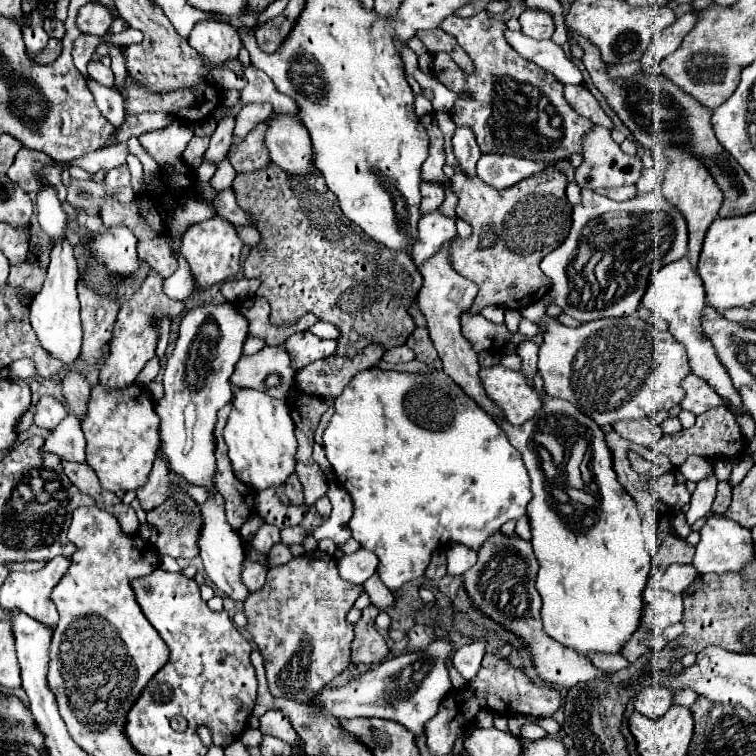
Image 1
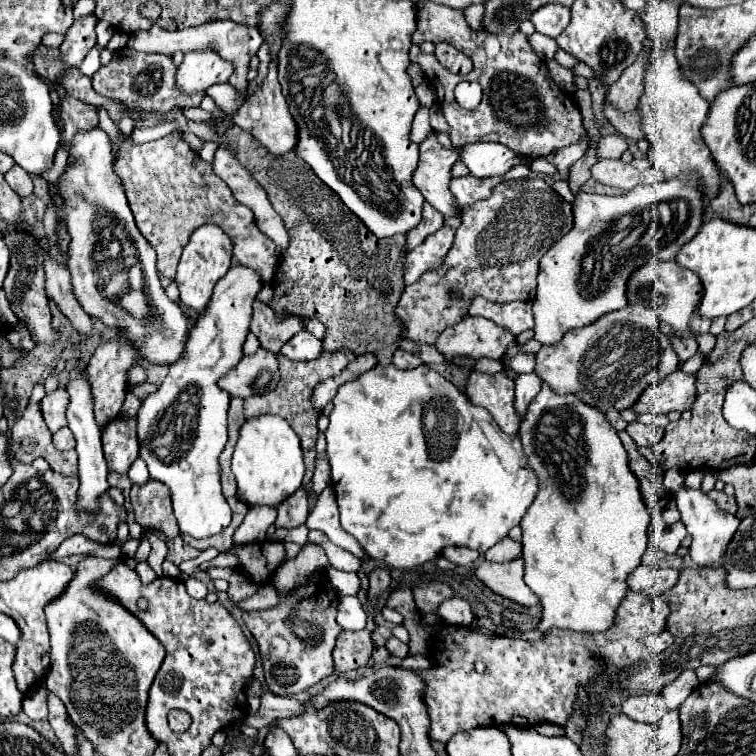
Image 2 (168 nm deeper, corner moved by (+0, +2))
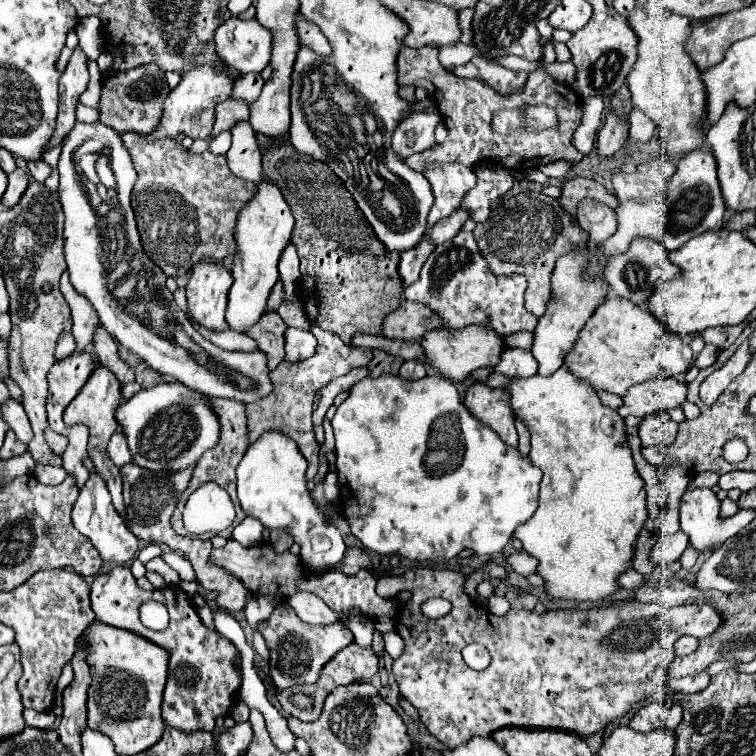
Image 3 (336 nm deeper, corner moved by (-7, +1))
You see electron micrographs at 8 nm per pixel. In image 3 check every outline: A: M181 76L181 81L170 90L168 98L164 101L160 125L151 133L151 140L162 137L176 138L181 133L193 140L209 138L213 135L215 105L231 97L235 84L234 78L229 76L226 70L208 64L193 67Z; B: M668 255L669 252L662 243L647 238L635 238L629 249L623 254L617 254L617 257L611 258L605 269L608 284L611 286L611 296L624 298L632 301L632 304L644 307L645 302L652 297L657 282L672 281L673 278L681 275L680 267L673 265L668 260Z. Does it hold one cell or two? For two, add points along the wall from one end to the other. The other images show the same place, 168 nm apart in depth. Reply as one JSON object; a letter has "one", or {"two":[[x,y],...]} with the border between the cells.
{"A":"one","B":"one"}

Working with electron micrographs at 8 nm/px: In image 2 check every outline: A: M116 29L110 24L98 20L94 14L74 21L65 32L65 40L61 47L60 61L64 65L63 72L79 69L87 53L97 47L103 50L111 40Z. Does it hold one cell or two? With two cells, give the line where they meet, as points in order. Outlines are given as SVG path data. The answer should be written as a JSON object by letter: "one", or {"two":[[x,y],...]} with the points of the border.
{"A":{"two":[[98,20],[94,25],[96,46]]}}

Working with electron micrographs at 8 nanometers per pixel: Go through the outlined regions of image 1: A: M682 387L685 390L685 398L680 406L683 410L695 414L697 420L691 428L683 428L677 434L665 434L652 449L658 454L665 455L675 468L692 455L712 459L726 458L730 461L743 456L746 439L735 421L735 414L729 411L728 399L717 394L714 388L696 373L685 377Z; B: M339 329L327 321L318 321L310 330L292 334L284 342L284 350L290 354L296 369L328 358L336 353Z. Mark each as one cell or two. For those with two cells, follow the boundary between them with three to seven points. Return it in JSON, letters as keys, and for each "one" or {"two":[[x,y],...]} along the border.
{"A":{"two":[[727,407],[725,405],[718,406],[696,415]]},"B":{"two":[[309,331],[320,337],[336,339]]}}

